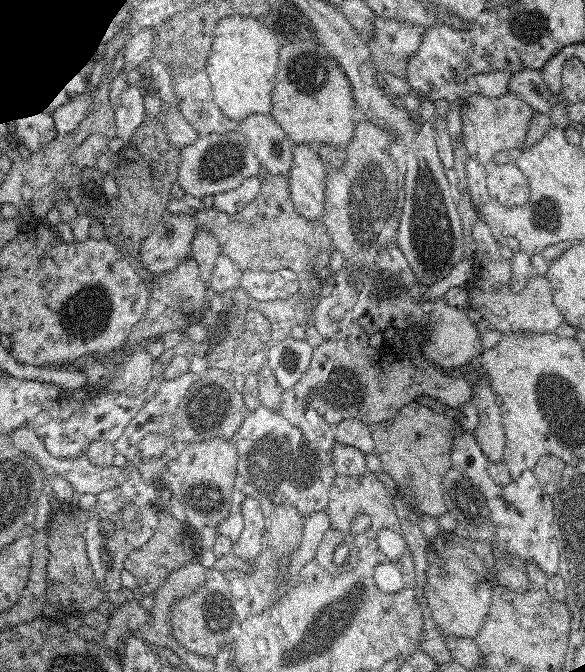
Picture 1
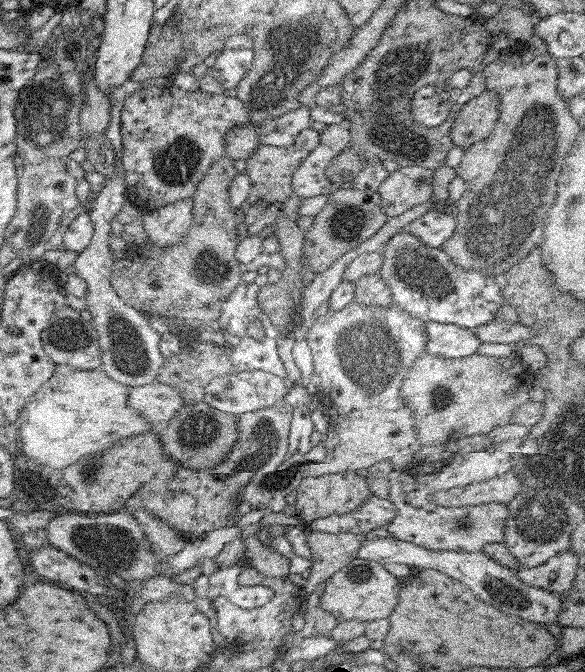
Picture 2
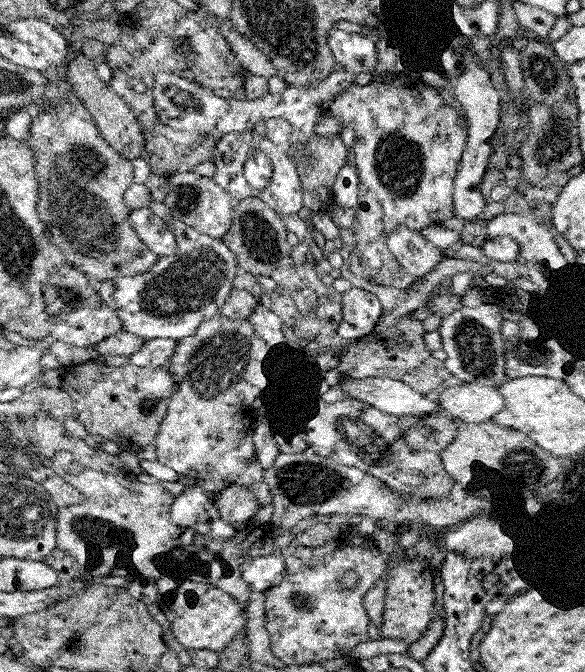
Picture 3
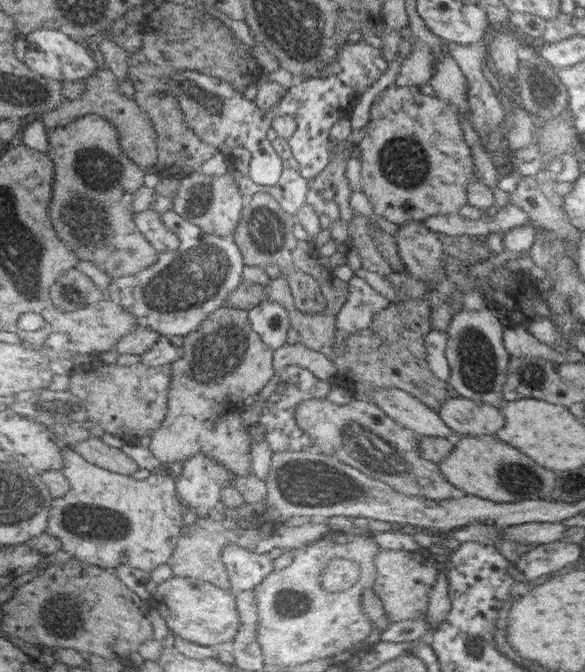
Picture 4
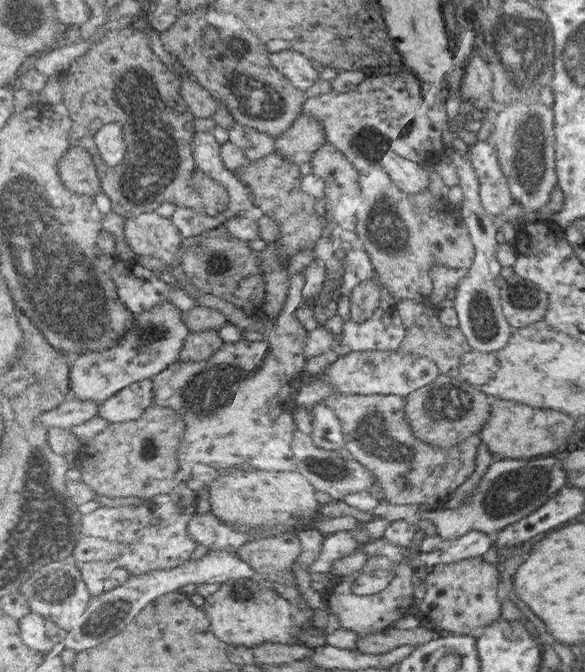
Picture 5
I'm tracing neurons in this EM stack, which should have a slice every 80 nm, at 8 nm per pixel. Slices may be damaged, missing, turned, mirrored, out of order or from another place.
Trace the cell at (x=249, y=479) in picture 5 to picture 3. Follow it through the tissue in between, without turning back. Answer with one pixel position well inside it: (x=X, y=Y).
(x=237, y=505)

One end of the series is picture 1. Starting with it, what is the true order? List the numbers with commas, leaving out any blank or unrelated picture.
1, 4, 3, 2, 5

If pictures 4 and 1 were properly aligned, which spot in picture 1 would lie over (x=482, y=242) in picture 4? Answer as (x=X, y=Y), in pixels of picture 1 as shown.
(x=120, y=207)

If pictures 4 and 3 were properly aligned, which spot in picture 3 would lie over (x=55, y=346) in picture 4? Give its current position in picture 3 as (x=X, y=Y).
(x=48, y=344)

